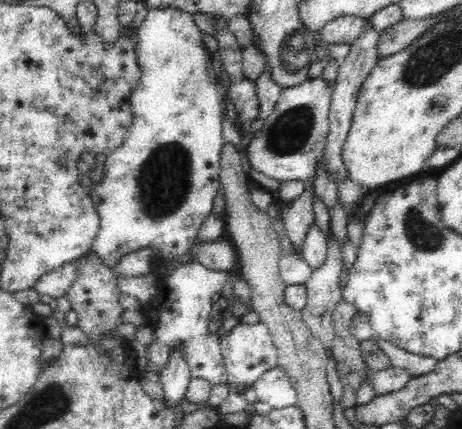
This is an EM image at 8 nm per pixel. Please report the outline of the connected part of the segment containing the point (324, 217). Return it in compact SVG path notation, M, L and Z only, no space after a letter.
M323 77L308 78L295 86L282 88L273 112L264 120L262 129L256 135L250 133L250 143L246 148L250 166L265 176L280 182L301 180L311 183L315 224L326 236L331 230L331 219L327 206L315 195L313 181L329 134L328 116L333 88L335 81L327 83Z

